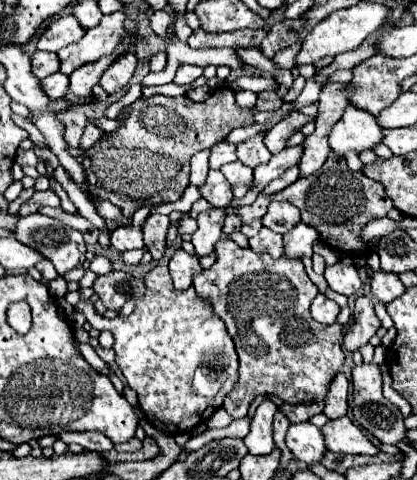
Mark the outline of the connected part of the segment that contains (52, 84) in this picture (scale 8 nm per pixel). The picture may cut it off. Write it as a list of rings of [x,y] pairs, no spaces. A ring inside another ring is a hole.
[[[55,72],[41,80],[41,88],[49,98],[63,98],[67,90],[67,82],[69,82],[69,76]]]

